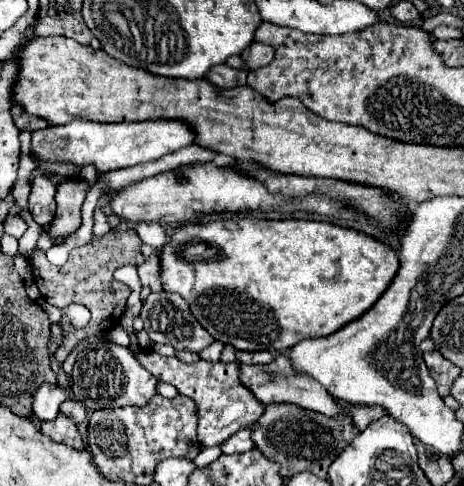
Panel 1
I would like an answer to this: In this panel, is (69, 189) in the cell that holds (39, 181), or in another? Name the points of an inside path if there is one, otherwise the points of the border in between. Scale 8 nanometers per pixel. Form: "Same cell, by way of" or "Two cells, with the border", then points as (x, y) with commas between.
Two cells, with the border (49, 224), (53, 220), (53, 217), (55, 216), (55, 209), (57, 207), (55, 197), (56, 192), (58, 191), (59, 181)

